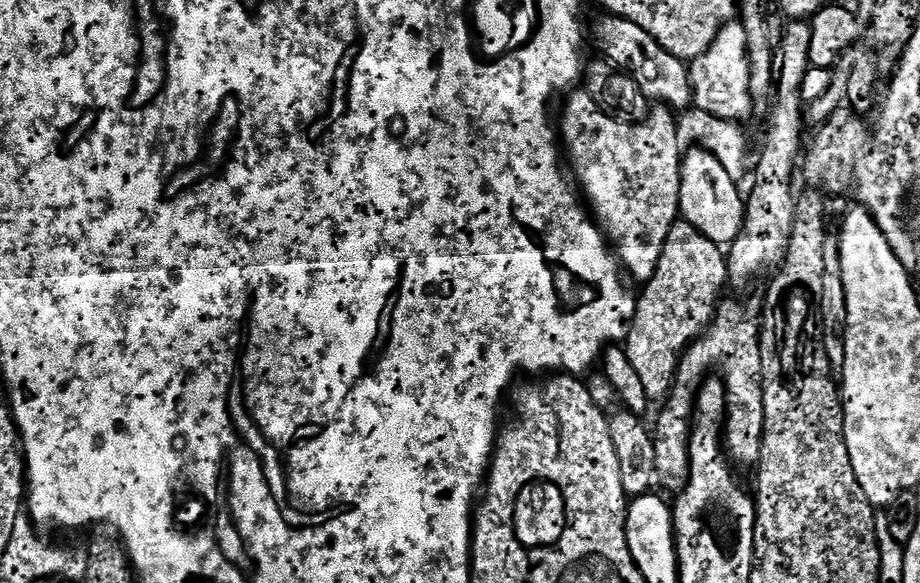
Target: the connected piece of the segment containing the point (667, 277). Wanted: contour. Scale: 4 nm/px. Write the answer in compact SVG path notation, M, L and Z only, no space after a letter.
M677 219L666 234L666 246L662 246L654 274L643 285L644 293L639 293L626 341L630 366L634 366L649 401L663 401L672 391L676 367L688 345L699 340L716 317L728 283L725 249L706 238L690 221Z

